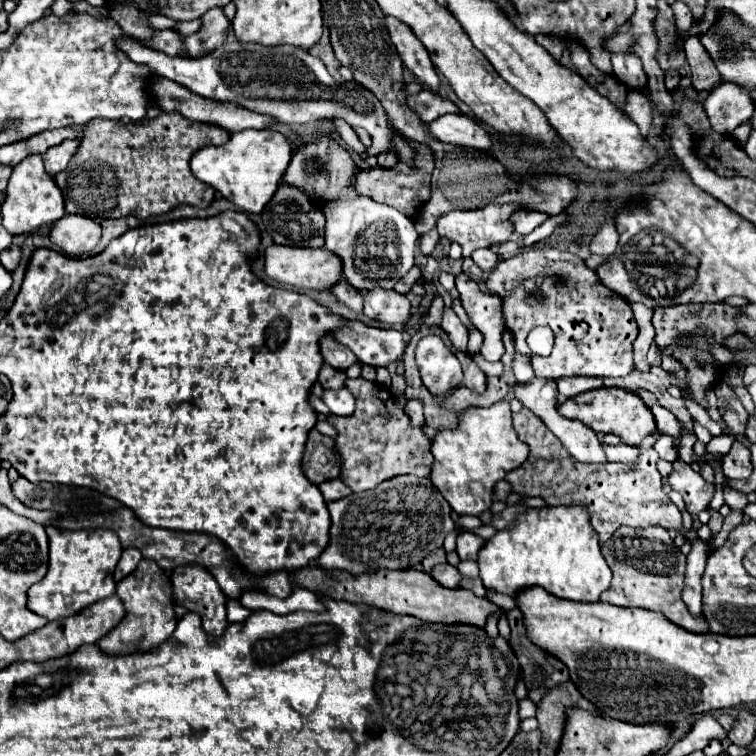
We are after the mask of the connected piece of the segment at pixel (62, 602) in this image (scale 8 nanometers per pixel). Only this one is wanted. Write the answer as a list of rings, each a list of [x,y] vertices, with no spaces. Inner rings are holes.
[[[46,527],[50,541],[50,563],[46,577],[28,589],[28,609],[36,615],[56,621],[70,617],[84,607],[110,597],[116,591],[114,567],[122,555],[122,545],[118,535],[108,529],[88,529],[88,531],[68,531]]]

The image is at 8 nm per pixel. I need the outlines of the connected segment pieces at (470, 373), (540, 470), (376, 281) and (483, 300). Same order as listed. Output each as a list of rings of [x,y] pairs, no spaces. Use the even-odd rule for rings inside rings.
[[[454,349],[454,353],[456,353],[456,357],[460,359],[462,369],[464,369],[462,385],[468,387],[468,389],[474,389],[474,391],[478,391],[478,393],[484,393],[484,389],[486,389],[486,375],[478,369],[478,365],[470,359],[468,353],[460,353],[460,351],[456,351],[456,349]]]
[[[522,409],[512,415],[514,429],[530,447],[530,457],[522,463],[518,471],[510,471],[506,475],[506,481],[512,487],[512,493],[530,495],[530,497],[542,497],[546,505],[584,505],[590,509],[590,523],[594,531],[598,531],[600,543],[608,541],[612,533],[622,527],[652,527],[660,525],[664,529],[676,529],[684,533],[682,529],[682,513],[680,509],[668,499],[668,495],[662,491],[662,479],[656,471],[658,453],[654,451],[656,439],[662,435],[660,431],[654,431],[650,439],[644,439],[640,445],[638,461],[636,465],[628,467],[624,463],[612,463],[608,461],[606,467],[590,467],[590,463],[578,463],[576,459],[570,459],[570,453],[566,447],[562,447],[560,439],[554,437],[554,433],[538,419],[530,409]]]
[[[316,135],[312,143],[306,143],[300,153],[294,153],[284,181],[298,187],[316,191],[326,197],[326,249],[334,251],[344,265],[344,279],[360,291],[370,291],[376,285],[392,289],[414,265],[418,233],[414,223],[400,211],[380,205],[364,195],[358,195],[350,179],[358,173],[356,163],[344,147],[332,141],[328,135]]]
[[[464,275],[456,277],[456,289],[472,325],[484,335],[480,355],[486,361],[500,361],[504,355],[502,333],[506,329],[502,323],[502,301],[498,295],[482,293],[476,281]]]

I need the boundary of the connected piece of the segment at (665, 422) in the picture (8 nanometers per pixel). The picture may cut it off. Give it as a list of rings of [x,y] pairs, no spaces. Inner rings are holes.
[[[638,391],[638,395],[642,397],[642,401],[644,401],[644,403],[650,407],[650,411],[654,413],[656,427],[658,427],[664,435],[672,435],[672,437],[676,439],[676,445],[678,445],[678,443],[680,443],[680,433],[682,433],[682,427],[680,427],[678,419],[676,419],[668,409],[664,409],[652,393],[648,393],[648,391]]]

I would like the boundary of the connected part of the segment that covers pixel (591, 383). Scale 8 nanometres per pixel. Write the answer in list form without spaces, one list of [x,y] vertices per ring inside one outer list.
[[[580,375],[580,377],[562,377],[556,381],[558,385],[558,393],[564,395],[564,397],[574,397],[582,391],[590,391],[590,389],[598,389],[602,387],[602,379],[600,377],[586,377],[586,375]]]

